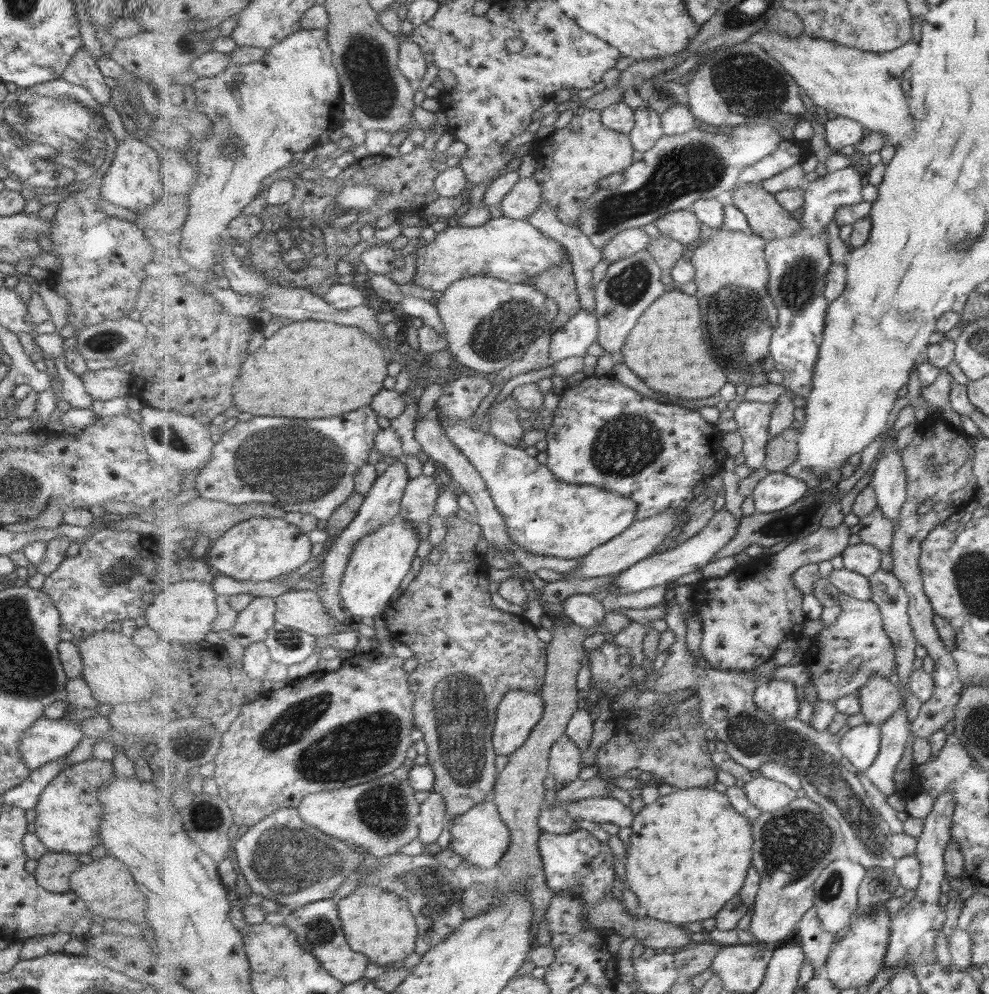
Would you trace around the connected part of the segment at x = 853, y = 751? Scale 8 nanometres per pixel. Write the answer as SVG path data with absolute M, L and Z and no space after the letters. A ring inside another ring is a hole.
M865 722L844 733L840 749L858 770L866 771L878 759L881 744L882 727Z

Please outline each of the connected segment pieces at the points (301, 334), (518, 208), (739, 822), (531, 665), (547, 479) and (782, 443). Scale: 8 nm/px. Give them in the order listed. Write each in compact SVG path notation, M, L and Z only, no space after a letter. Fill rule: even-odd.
M307 320L307 322L294 322L277 331L275 336L271 335L267 338L267 342L259 348L255 347L257 352L249 354L245 359L240 370L239 378L234 386L234 406L241 413L249 413L252 416L287 416L287 418L331 418L331 416L339 416L351 410L359 410L363 406L369 406L374 400L374 396L383 390L383 382L387 378L387 352L379 341L376 341L369 333L359 330L358 326L341 326L336 322L315 322L315 320Z
M535 177L519 179L502 200L502 213L512 219L528 220L529 215L537 212L543 199L542 185Z
M712 787L675 789L668 795L645 804L635 814L629 843L626 846L624 886L639 900L639 911L645 916L679 927L715 919L725 904L735 899L747 884L751 860L754 860L753 821L735 810L727 794Z
M456 513L451 522L446 523L447 532L444 541L438 546L433 547L431 552L423 559L421 570L418 575L410 582L408 587L403 590L403 593L394 602L389 604L387 610L383 614L383 619L386 622L386 628L391 632L391 638L407 645L414 657L418 660L417 668L409 674L410 690L415 696L414 702L414 719L417 728L424 734L424 741L428 744L429 752L427 754L428 763L431 768L434 768L436 774L435 790L440 792L446 800L448 809L452 819L456 816L465 814L470 808L476 804L483 802L485 796L494 790L496 780L498 779L497 760L498 753L494 749L494 728L496 727L496 718L498 715L498 706L511 690L525 690L541 694L546 684L546 672L548 671L548 647L549 643L543 642L537 636L537 628L531 622L524 619L522 615L516 615L500 610L493 604L491 594L489 594L489 584L491 580L487 577L489 565L483 559L480 551L481 538L484 537L481 525L476 519L466 517L462 513Z
M433 408L434 418L440 420L445 428L445 434L457 445L467 459L477 468L486 481L489 493L495 501L497 510L507 523L509 536L519 544L525 552L535 556L551 556L565 558L565 560L581 560L593 549L602 546L625 532L637 519L638 504L619 493L609 492L603 488L587 484L567 484L559 480L546 465L541 464L536 457L529 456L524 449L513 447L497 440L490 432L485 434L477 428L471 428L470 422L447 422L440 418L438 411Z
M789 428L770 440L766 449L765 468L770 472L785 471L799 458L799 429Z

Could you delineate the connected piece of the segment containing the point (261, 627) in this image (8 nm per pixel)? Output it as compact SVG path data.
M273 595L254 597L253 602L237 617L231 633L244 646L264 641L276 623L276 600Z

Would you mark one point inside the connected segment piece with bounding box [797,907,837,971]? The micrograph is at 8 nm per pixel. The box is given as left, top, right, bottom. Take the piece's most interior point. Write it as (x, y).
(817, 944)

